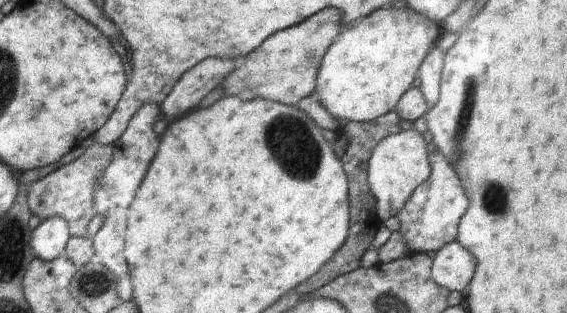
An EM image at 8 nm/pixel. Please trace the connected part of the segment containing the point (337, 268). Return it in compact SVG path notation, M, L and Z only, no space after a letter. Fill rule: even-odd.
M395 110L387 112L385 115L379 116L376 120L368 122L354 122L347 120L337 120L341 134L349 137L349 145L345 151L342 166L348 179L348 194L350 201L350 226L348 234L343 245L323 264L313 276L308 280L302 281L294 290L303 297L313 294L316 289L323 287L337 276L352 272L360 266L363 253L369 247L371 241L375 237L377 230L382 224L380 217L376 212L376 201L369 189L368 184L368 166L370 156L376 145L387 136L398 134L402 129L399 126L400 117Z

